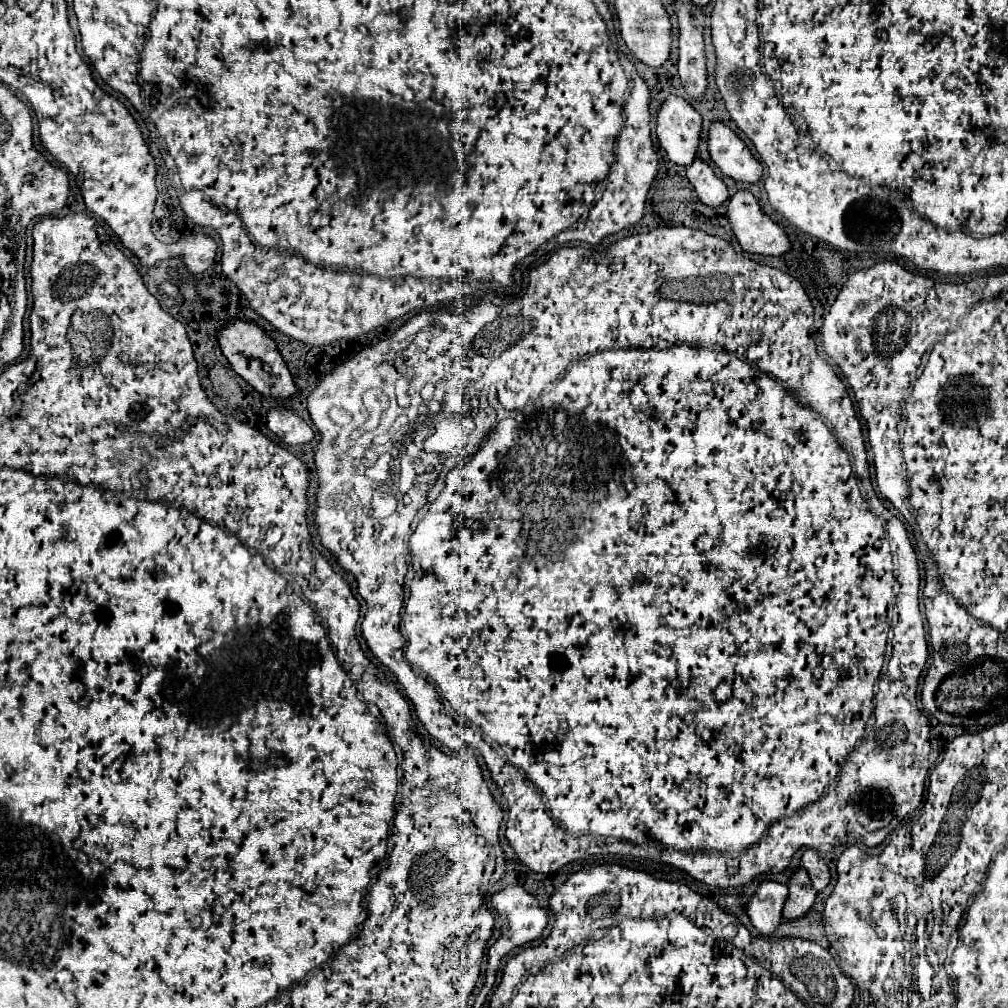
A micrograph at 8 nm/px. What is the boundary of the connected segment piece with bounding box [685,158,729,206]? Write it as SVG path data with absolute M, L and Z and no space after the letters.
M695 158L695 162L691 166L685 168L687 170L687 178L693 184L699 200L707 206L721 206L727 198L729 198L729 190L725 186L725 182L715 176L713 168L709 164L705 164L701 158Z

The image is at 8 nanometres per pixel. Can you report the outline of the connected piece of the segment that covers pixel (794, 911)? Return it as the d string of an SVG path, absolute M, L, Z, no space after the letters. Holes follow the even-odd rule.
M797 868L797 872L789 878L787 886L789 886L789 898L783 906L783 916L785 918L799 918L813 906L817 892L811 888L809 876L803 868ZM797 878L799 878L801 886L797 884Z

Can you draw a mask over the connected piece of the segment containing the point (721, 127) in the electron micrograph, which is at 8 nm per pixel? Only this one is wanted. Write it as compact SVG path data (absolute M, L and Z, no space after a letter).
M713 120L707 134L707 148L711 160L725 176L741 182L757 182L761 178L763 166L751 156L745 142L725 122Z

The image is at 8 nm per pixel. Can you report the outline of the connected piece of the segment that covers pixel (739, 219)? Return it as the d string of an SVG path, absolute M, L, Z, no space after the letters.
M737 190L725 204L731 228L745 252L781 256L791 248L787 234L765 214L761 214L751 192Z

